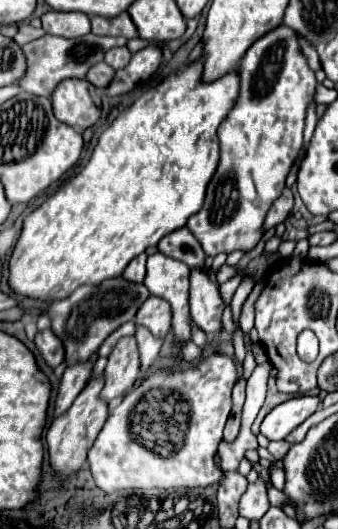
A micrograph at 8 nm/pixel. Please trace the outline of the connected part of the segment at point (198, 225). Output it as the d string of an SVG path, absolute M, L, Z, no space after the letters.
M277 26L261 36L253 46L245 52L239 68L239 96L227 118L219 126L219 148L221 158L219 166L207 186L207 196L203 208L187 220L187 228L201 242L205 254L215 256L219 252L233 250L251 250L263 236L263 220L271 204L281 196L285 188L285 178L301 150L303 144L303 128L307 108L315 102L315 72L309 68L305 54L301 54L299 38L289 26Z

